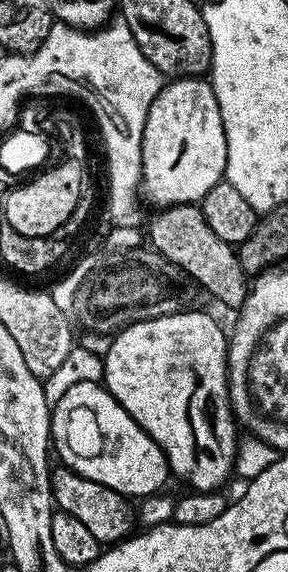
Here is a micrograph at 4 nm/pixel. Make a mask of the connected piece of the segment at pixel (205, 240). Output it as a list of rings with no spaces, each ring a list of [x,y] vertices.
[[[198,205],[168,206],[160,209],[151,222],[150,245],[165,256],[172,267],[184,270],[195,282],[200,282],[217,301],[237,312],[245,304],[249,291],[249,276],[241,268],[236,247],[221,240],[205,221]]]

